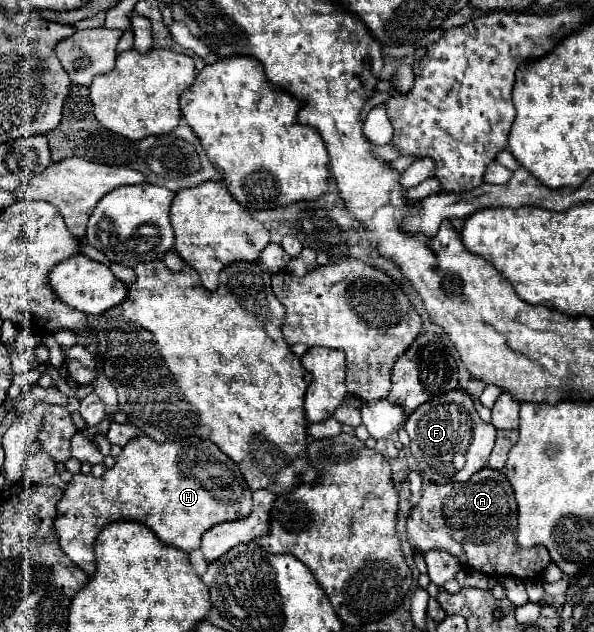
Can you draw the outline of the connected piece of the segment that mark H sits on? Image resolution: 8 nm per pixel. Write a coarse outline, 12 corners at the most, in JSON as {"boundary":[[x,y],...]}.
{"boundary":[[132,438],[74,474],[54,532],[88,576],[96,534],[136,520],[182,552],[252,510],[210,440]]}

